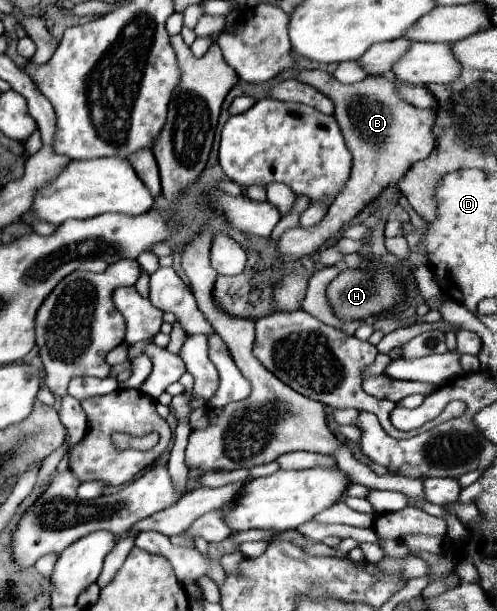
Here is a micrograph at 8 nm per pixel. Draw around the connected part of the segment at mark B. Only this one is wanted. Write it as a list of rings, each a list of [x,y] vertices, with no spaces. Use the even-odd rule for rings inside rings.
[[[314,69],[314,71],[298,71],[296,79],[302,83],[308,83],[316,87],[320,93],[324,93],[334,103],[334,119],[340,125],[340,131],[344,135],[346,147],[352,153],[352,173],[344,187],[344,191],[336,197],[336,201],[330,205],[324,219],[310,227],[310,229],[290,229],[286,231],[278,241],[278,263],[280,271],[286,271],[288,263],[294,263],[302,257],[314,255],[322,245],[334,241],[338,233],[350,225],[350,221],[366,207],[366,203],[372,203],[380,197],[380,193],[396,185],[404,179],[404,175],[410,171],[410,167],[422,159],[426,159],[434,149],[434,133],[432,127],[436,123],[436,111],[434,109],[420,109],[412,103],[404,101],[396,85],[388,81],[386,77],[368,75],[366,79],[344,85],[336,81],[330,73]]]

